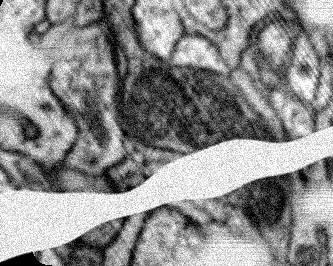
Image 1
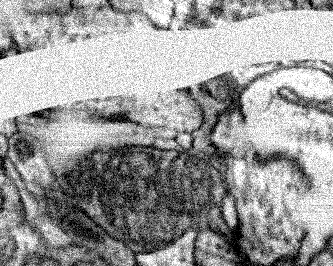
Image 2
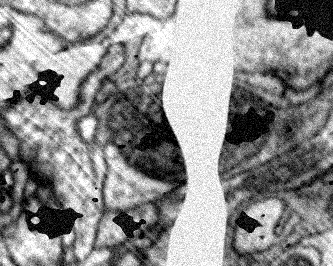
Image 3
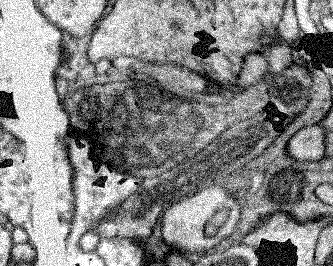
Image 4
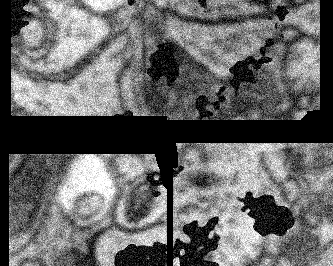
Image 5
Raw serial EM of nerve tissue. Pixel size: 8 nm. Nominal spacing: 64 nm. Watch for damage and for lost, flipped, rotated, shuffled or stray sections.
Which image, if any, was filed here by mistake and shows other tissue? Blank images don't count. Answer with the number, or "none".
none

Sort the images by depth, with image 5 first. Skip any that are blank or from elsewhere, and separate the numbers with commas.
5, 4, 3, 2, 1

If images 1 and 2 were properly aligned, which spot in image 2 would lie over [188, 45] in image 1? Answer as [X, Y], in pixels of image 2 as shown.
[177, 262]

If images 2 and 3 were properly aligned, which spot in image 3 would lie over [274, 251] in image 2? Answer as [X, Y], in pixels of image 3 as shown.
[48, 156]

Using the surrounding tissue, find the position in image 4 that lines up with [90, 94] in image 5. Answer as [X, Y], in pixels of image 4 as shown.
[128, 26]

